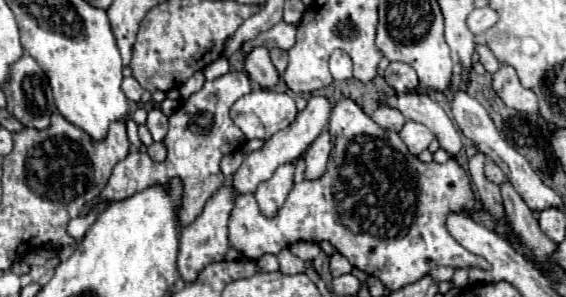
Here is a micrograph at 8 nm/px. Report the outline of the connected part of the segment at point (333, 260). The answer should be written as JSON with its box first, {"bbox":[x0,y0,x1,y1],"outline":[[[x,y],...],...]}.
{"bbox":[330,252,352,276],"outline":[[[334,252],[330,256],[330,272],[332,272],[332,276],[342,276],[342,274],[348,274],[350,270],[352,270],[352,264],[340,252]]]}

